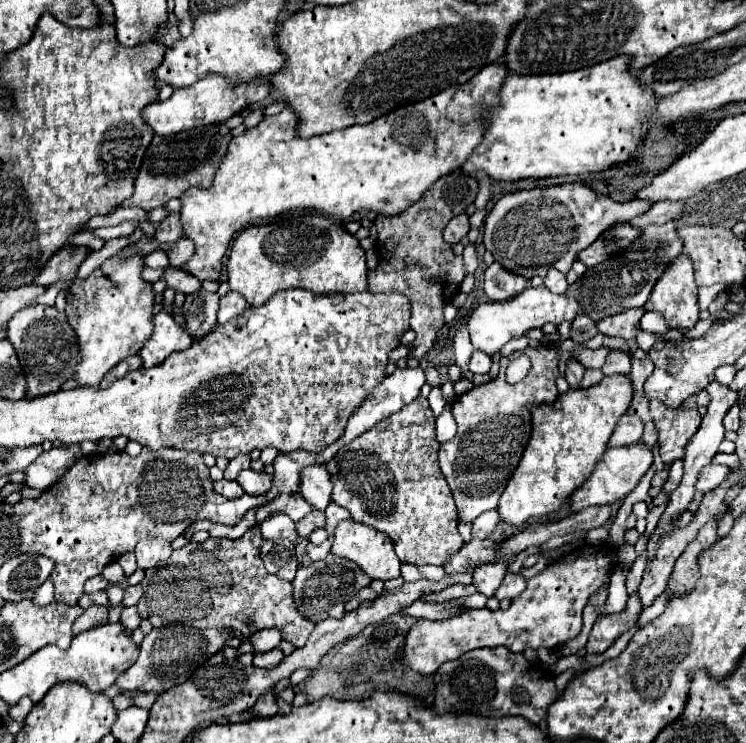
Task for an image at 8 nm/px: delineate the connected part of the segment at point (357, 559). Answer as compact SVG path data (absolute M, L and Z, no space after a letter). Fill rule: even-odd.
M343 520L337 530L335 530L335 536L333 536L333 546L331 546L331 554L335 556L343 556L355 564L359 564L359 568L371 578L371 580L381 580L381 582L387 582L387 580L393 580L399 576L399 558L395 556L395 550L393 550L393 542L379 530L375 528L369 528L367 524L361 524L361 522L353 522L353 520Z

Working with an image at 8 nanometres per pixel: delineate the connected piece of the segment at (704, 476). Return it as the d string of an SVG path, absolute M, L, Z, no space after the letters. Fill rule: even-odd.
M707 464L707 468L703 468L703 472L699 472L699 480L697 480L697 492L709 492L715 486L721 484L721 480L725 480L725 476L729 474L727 466L719 466L719 464Z

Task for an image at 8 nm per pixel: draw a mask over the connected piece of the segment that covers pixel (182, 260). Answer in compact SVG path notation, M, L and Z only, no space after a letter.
M182 237L172 245L163 245L161 248L165 248L169 252L169 262L175 268L187 264L191 260L191 256L195 254L195 244L185 237Z

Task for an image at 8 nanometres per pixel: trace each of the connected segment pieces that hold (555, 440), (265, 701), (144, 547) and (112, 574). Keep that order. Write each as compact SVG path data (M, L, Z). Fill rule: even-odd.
M605 376L587 390L571 388L559 394L553 404L535 406L531 410L531 440L499 500L501 506L497 510L501 520L519 526L533 516L547 516L559 510L591 476L631 398L633 388L629 376Z
M271 688L271 692L259 696L259 700L255 702L255 706L253 706L249 712L255 714L255 716L259 716L259 718L267 718L267 716L275 716L275 714L279 714L279 706L273 688Z
M143 538L137 548L135 548L135 556L137 556L137 566L147 570L157 566L159 562L167 560L171 556L173 548L171 542L163 540L163 538Z
M117 562L107 564L107 566L105 566L105 570L101 572L101 576L103 576L103 578L107 578L111 584L119 584L119 582L123 582L123 580L125 580L125 574L123 574L123 570L121 570L121 566L119 566Z

